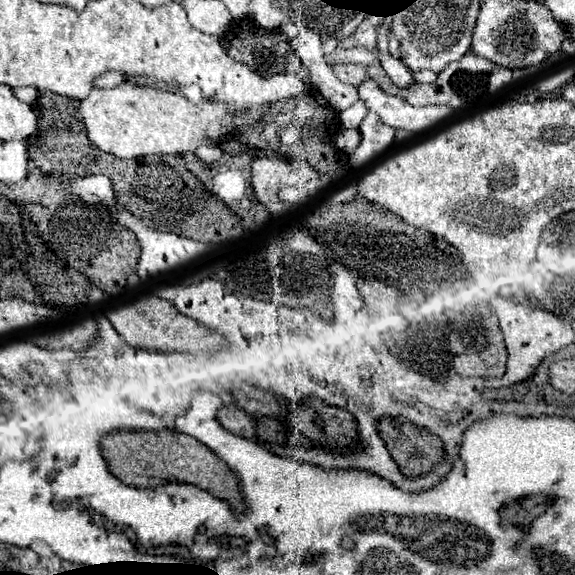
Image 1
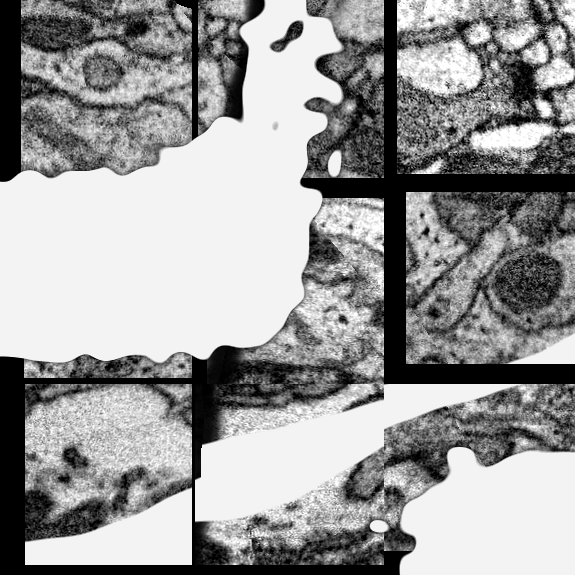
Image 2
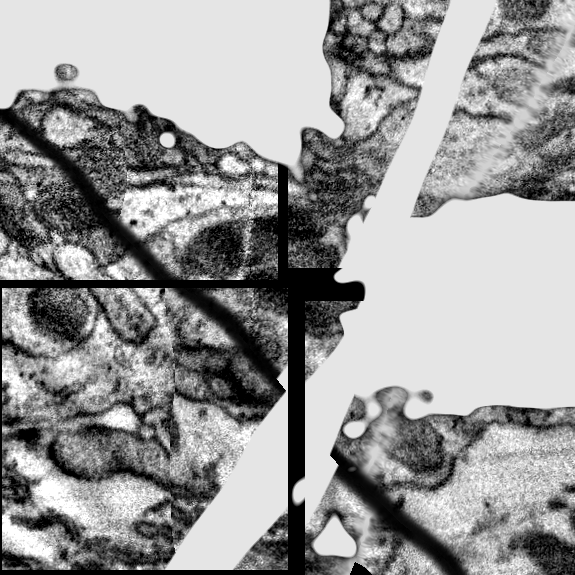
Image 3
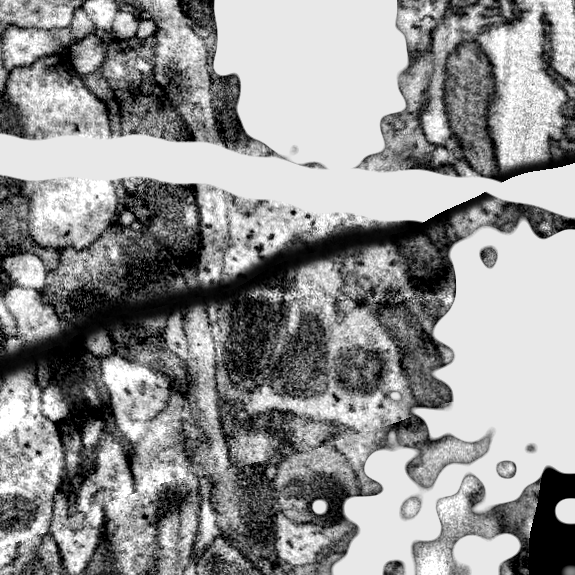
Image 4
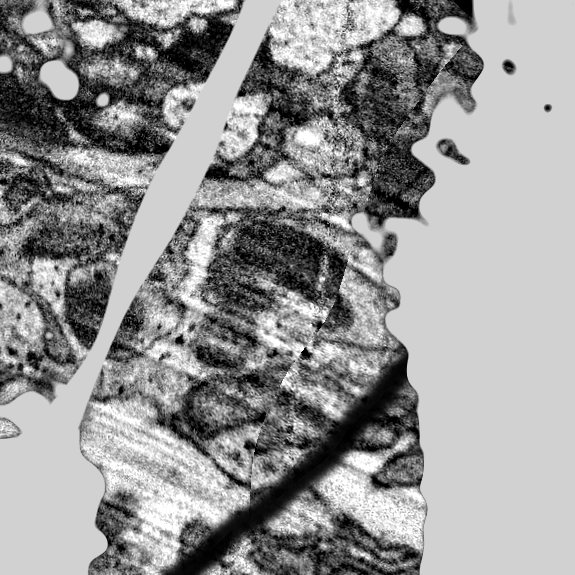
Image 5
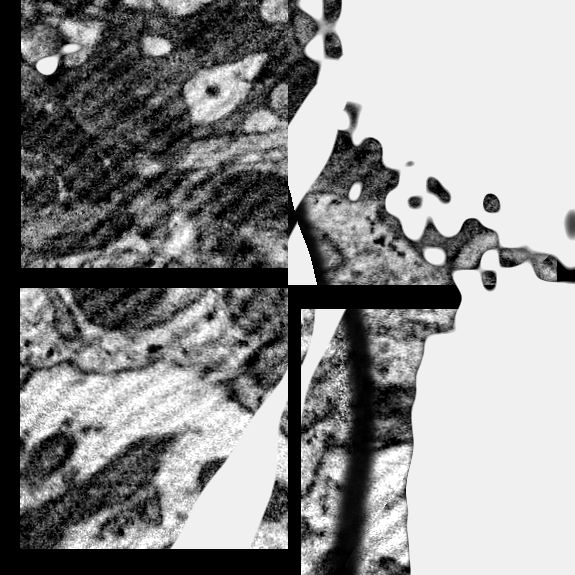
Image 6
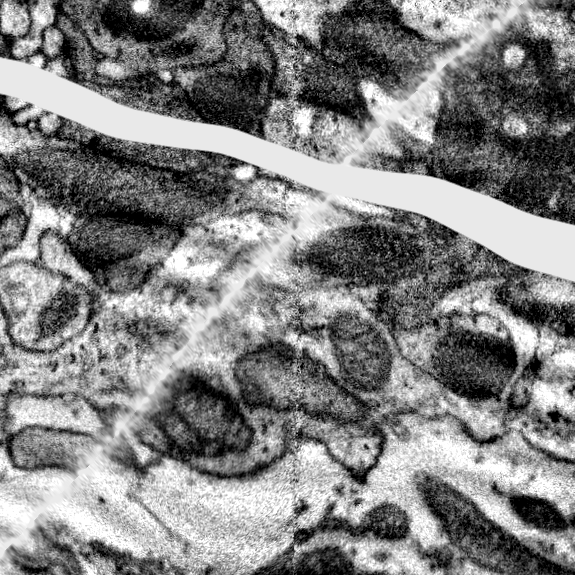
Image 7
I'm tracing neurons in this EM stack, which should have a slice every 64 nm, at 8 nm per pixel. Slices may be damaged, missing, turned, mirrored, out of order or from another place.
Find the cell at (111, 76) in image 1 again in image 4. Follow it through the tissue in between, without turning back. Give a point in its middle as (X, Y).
(86, 58)

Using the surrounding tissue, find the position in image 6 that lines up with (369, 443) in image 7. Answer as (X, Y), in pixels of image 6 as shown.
(259, 390)

